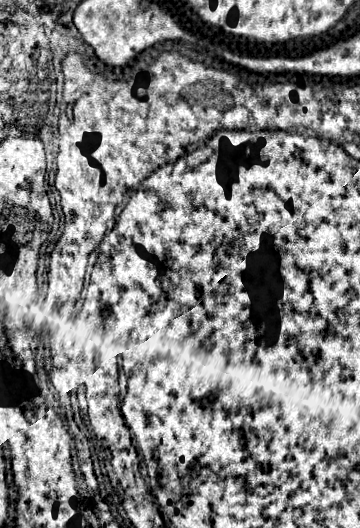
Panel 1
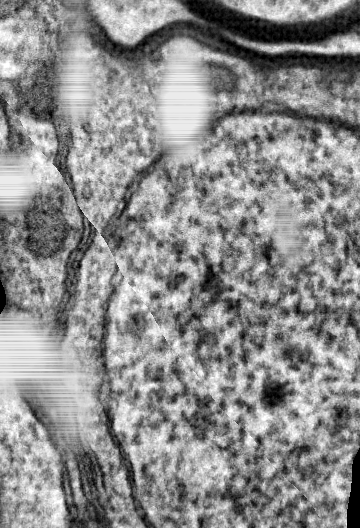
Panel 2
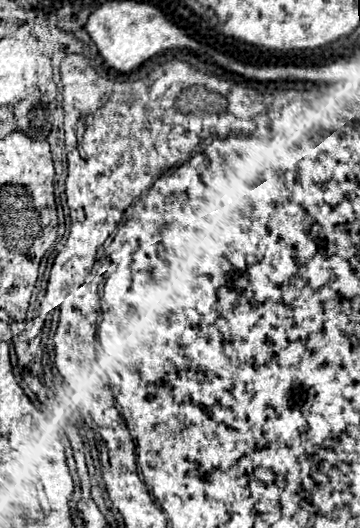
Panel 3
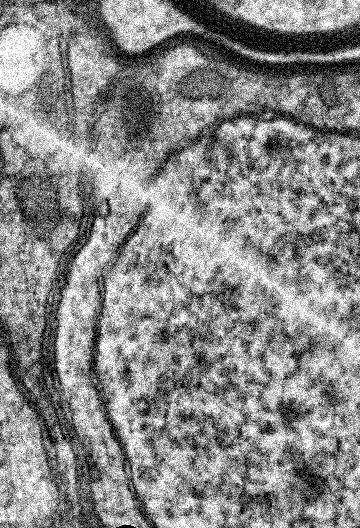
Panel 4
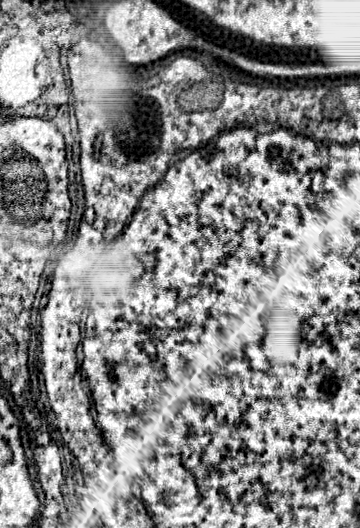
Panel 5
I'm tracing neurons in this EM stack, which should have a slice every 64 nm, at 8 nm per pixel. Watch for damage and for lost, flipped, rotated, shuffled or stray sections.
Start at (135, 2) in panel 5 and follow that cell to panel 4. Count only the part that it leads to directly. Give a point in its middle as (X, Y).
(142, 18)

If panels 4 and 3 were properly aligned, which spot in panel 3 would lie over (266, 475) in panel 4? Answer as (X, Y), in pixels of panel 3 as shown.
(275, 460)

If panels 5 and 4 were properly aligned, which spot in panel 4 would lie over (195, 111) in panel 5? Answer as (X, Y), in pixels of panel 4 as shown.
(194, 99)

